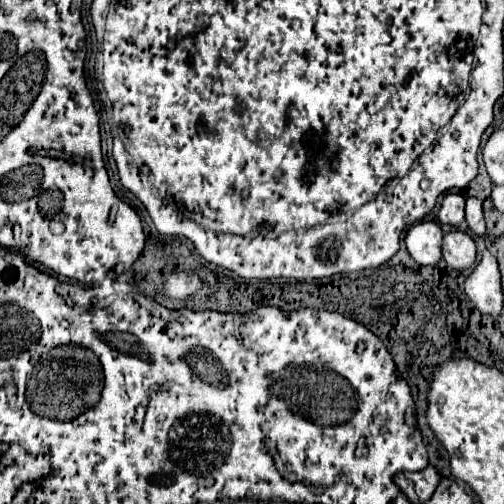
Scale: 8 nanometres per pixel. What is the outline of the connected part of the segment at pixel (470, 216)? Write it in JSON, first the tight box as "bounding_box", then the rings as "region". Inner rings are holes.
{"bounding_box":[466,198,486,236],"region":[[[466,198],[466,224],[474,234],[478,234],[478,236],[486,234],[486,224],[484,224],[484,216],[482,216],[482,202],[478,198]]]}

